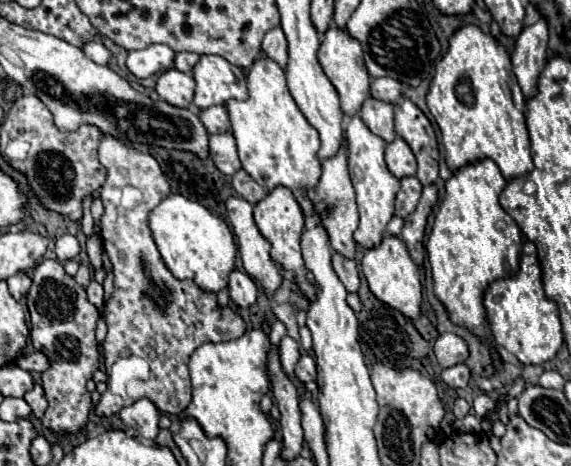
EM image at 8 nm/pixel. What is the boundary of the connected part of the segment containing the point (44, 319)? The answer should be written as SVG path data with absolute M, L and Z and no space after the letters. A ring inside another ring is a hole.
M42 260L34 268L32 286L26 298L32 322L32 344L52 362L52 366L42 372L42 388L48 398L48 410L42 416L42 424L52 432L78 432L86 424L92 406L86 382L100 364L96 344L96 324L100 314L96 306L90 304L86 290L64 272L58 260Z

